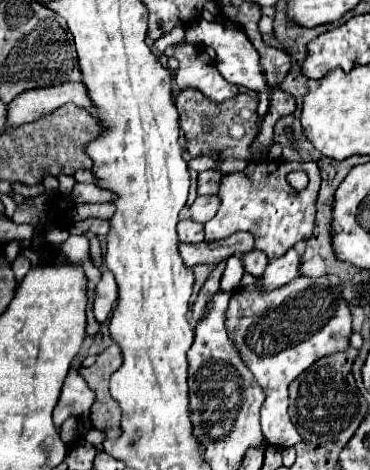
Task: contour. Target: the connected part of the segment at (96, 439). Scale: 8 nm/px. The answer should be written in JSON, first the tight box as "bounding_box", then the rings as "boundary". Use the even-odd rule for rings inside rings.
{"bounding_box":[86,428,106,452],"boundary":[[[92,428],[92,430],[86,434],[86,440],[88,440],[98,452],[102,452],[102,450],[104,450],[102,444],[104,444],[104,440],[106,440],[106,432],[104,432],[104,430],[96,430],[96,428]]]}

